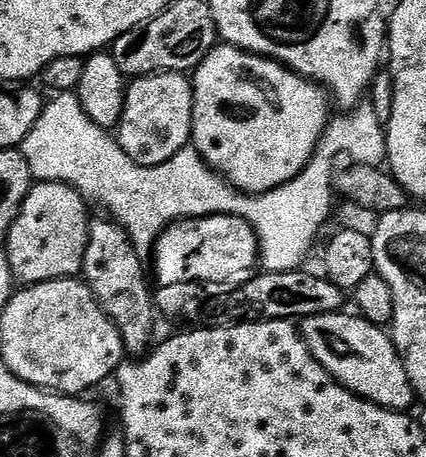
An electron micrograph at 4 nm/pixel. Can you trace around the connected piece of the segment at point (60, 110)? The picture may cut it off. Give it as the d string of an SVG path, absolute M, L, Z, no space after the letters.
M58 93L53 98L51 103L49 100L43 106L36 125L32 125L32 133L28 133L20 148L22 156L28 161L31 176L44 183L68 183L82 192L83 196L91 200L99 199L110 210L107 212L126 228L136 253L143 257L153 252L162 232L179 219L199 219L205 215L235 215L252 225L258 238L260 263L266 271L284 273L299 270L305 264L302 262L309 257L310 250L313 249L314 242L317 241L318 234L321 233L322 226L325 225L326 218L334 207L334 199L336 200L334 162L341 155L351 155L354 158L351 160L355 164L382 167L388 159L382 154L382 138L386 136L385 126L380 121L380 117L376 117L374 104L363 101L357 107L342 113L339 119L338 116L331 118L326 124L326 132L314 150L314 156L310 158L310 164L292 181L263 195L247 195L244 191L237 191L232 184L217 174L214 168L209 167L202 160L202 154L193 145L187 145L180 153L176 153L176 157L172 157L167 163L161 163L159 167L142 167L136 161L132 161L132 157L121 153L106 155L102 147L74 147L74 139L70 134L74 131L74 111L76 115L76 108L79 106L77 94Z

